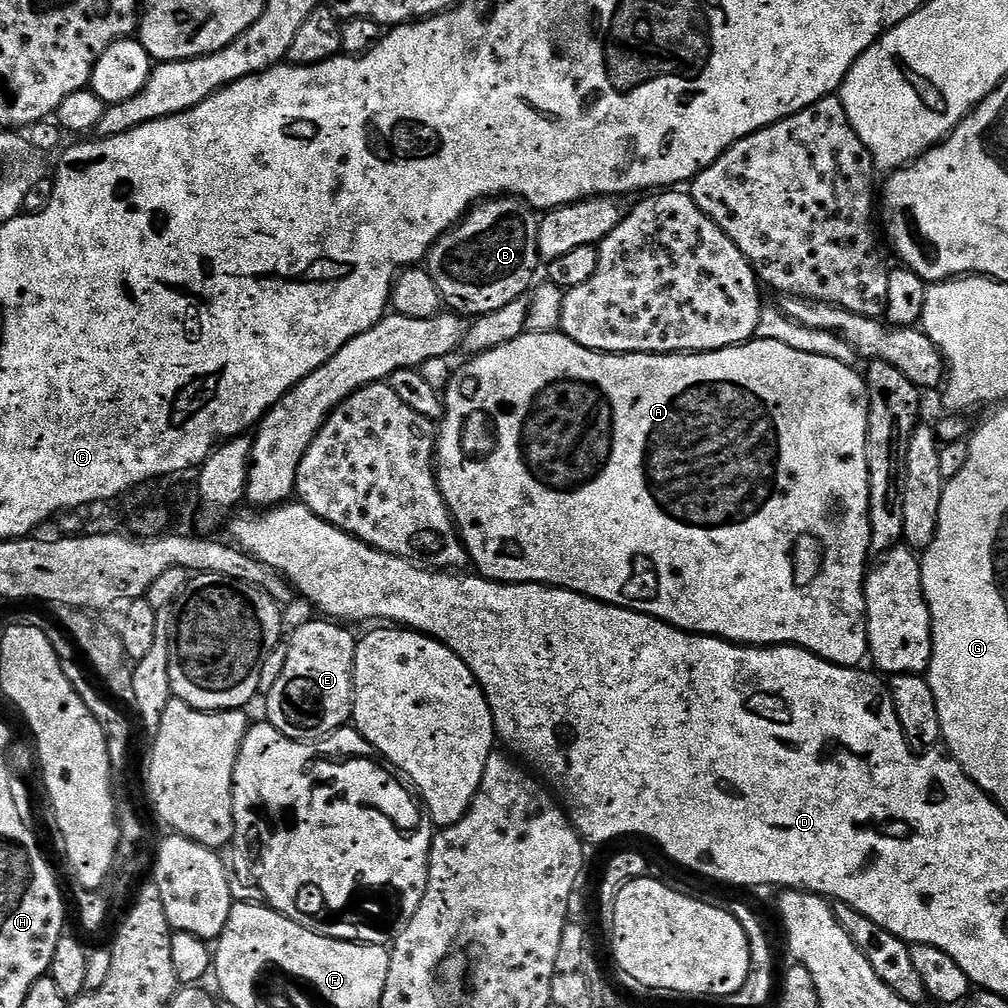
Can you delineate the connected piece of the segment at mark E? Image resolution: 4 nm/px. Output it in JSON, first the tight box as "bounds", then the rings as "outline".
{"bounds":[266,619,357,742],"outline":[[[327,619],[312,620],[304,624],[292,640],[287,641],[286,670],[282,670],[282,678],[274,685],[274,690],[266,697],[268,704],[267,723],[273,724],[279,732],[286,734],[292,740],[315,742],[323,740],[331,732],[345,727],[352,718],[352,671],[356,661],[357,637],[347,632],[347,627]]]}

